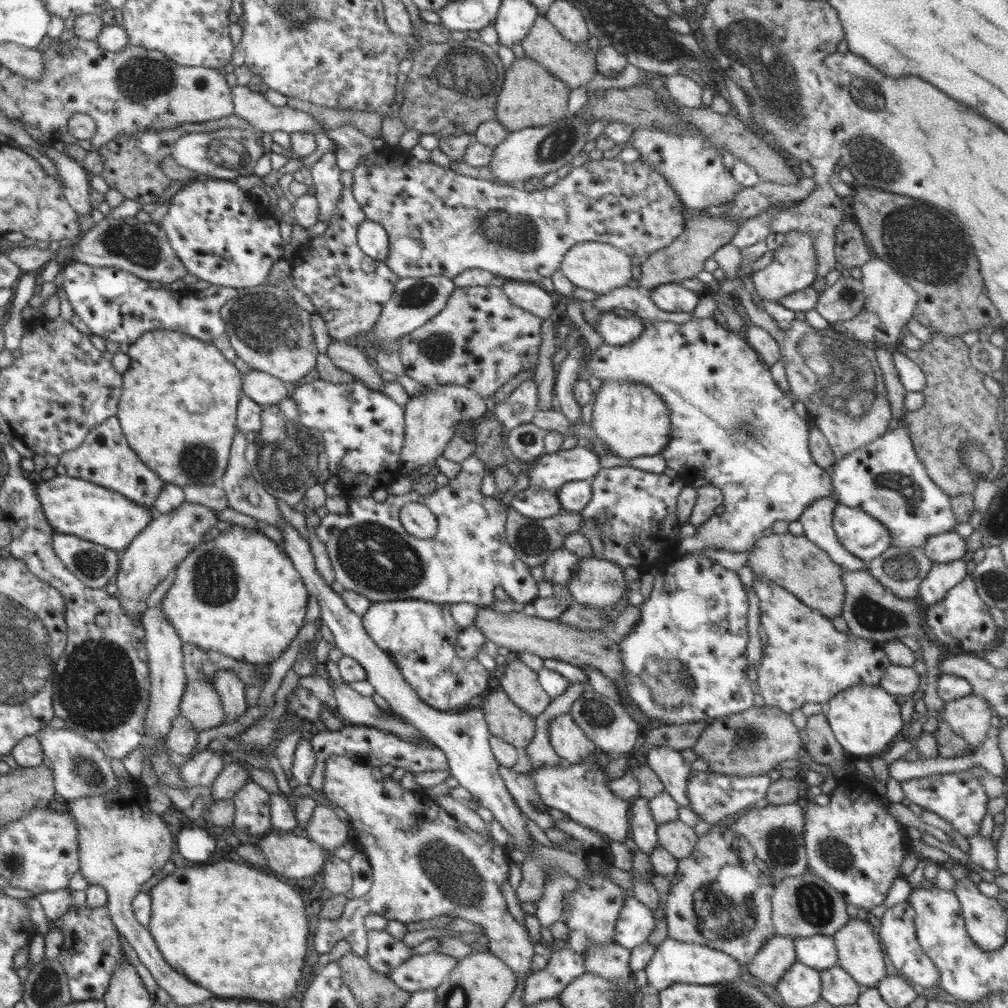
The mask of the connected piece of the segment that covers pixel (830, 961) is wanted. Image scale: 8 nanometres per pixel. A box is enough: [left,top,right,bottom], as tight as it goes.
[794,936,837,970]

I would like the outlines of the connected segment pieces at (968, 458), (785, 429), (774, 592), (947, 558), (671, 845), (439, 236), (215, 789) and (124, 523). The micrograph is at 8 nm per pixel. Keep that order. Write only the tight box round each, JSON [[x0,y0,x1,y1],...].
[[900,332,1006,497],[583,317,836,553],[753,581,891,715],[922,531,966,564],[657,818,697,859],[351,152,685,283],[212,760,250,800],[34,475,156,552]]

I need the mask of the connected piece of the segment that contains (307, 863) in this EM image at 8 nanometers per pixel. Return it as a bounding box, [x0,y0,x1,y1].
[258,833,330,878]

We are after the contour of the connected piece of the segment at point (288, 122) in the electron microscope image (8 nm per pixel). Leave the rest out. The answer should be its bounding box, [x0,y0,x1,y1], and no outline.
[231,86,322,135]

